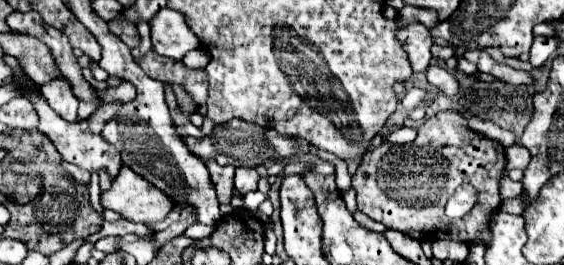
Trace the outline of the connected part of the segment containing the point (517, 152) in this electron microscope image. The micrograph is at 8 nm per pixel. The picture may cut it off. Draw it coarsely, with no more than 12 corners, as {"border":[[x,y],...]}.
{"border":[[521,143],[507,147],[507,167],[525,169],[529,151]]}

